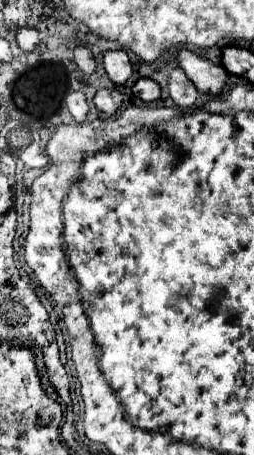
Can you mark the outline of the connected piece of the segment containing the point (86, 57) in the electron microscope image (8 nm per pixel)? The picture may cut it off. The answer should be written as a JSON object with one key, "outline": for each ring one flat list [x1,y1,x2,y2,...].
{"outline":[[77,47,75,49,75,63,79,65,79,69,87,75,91,75,97,69,97,61,93,57,93,53,87,47]]}

